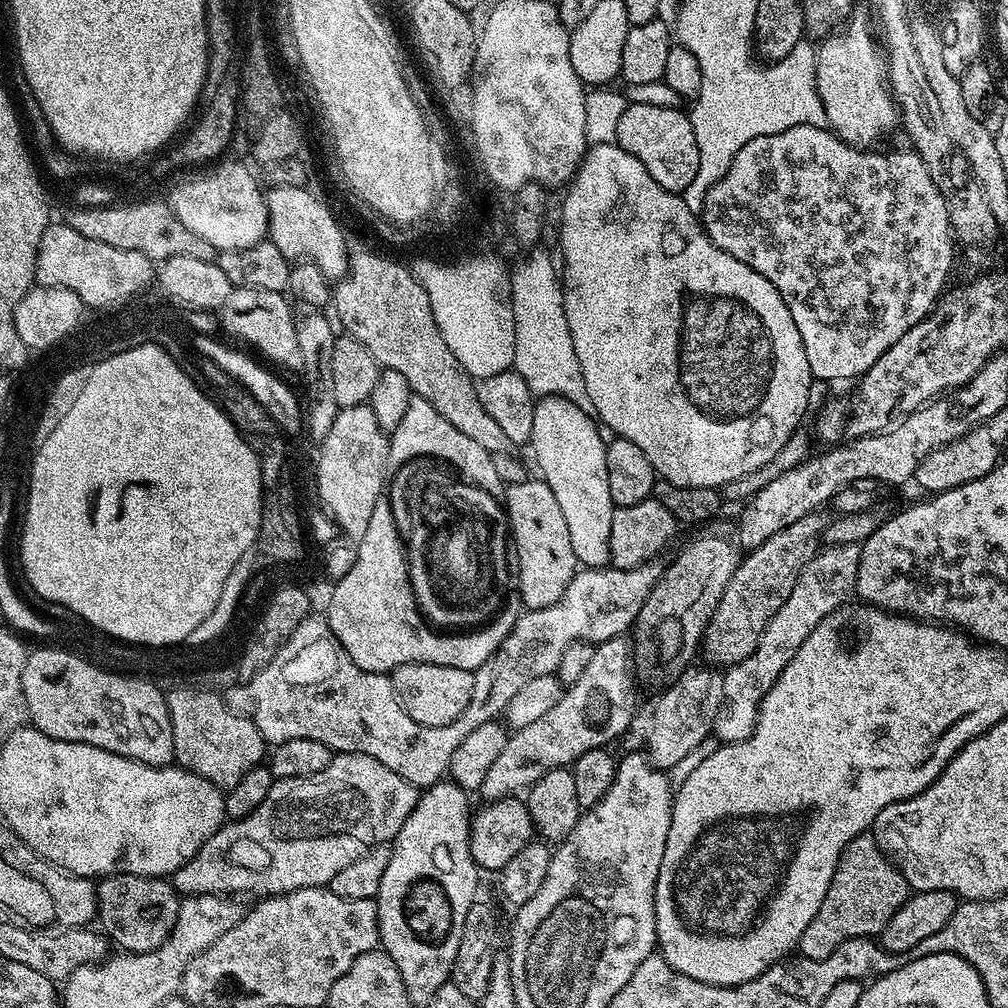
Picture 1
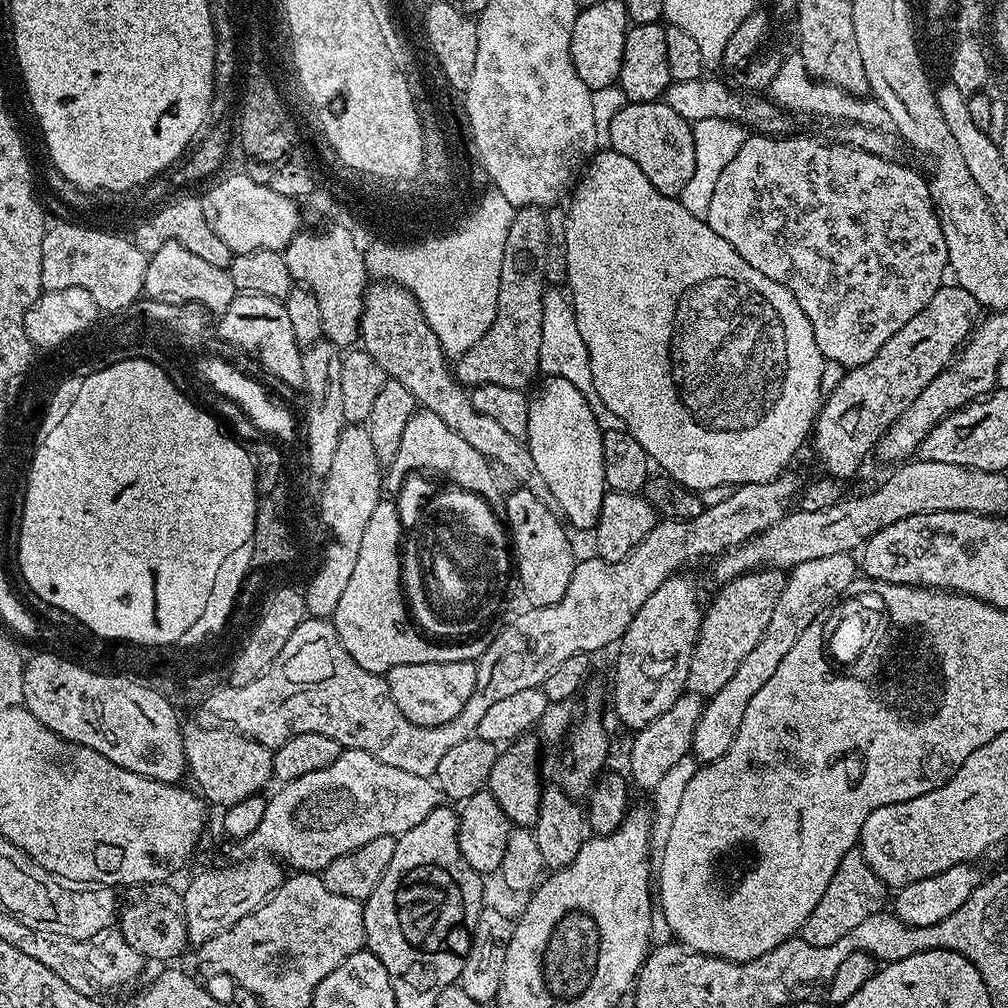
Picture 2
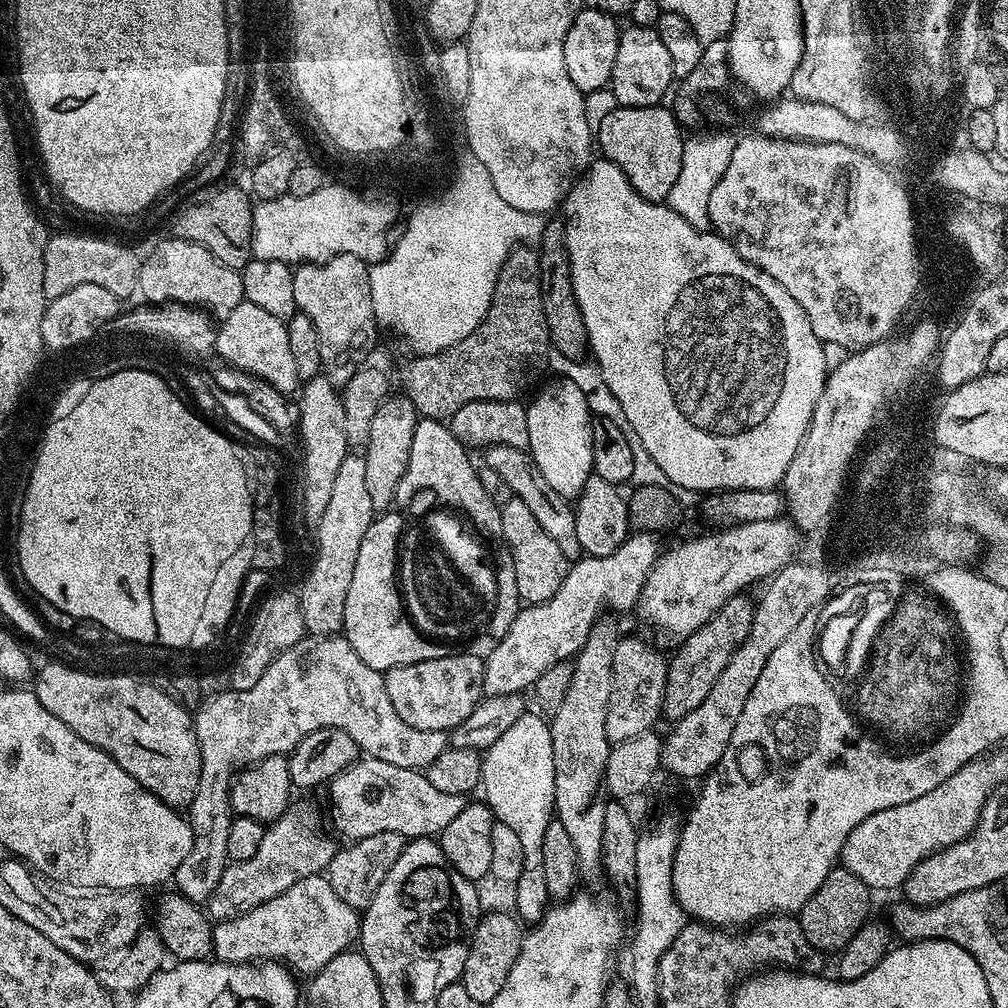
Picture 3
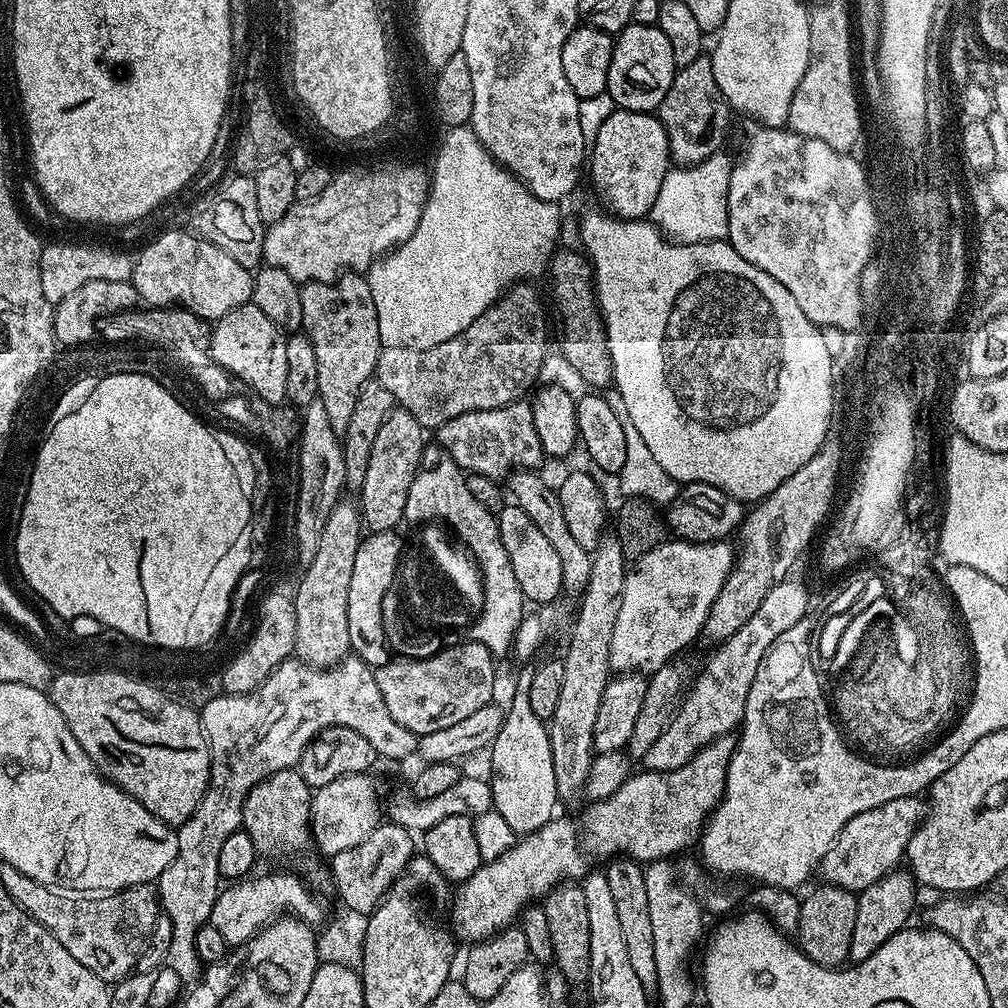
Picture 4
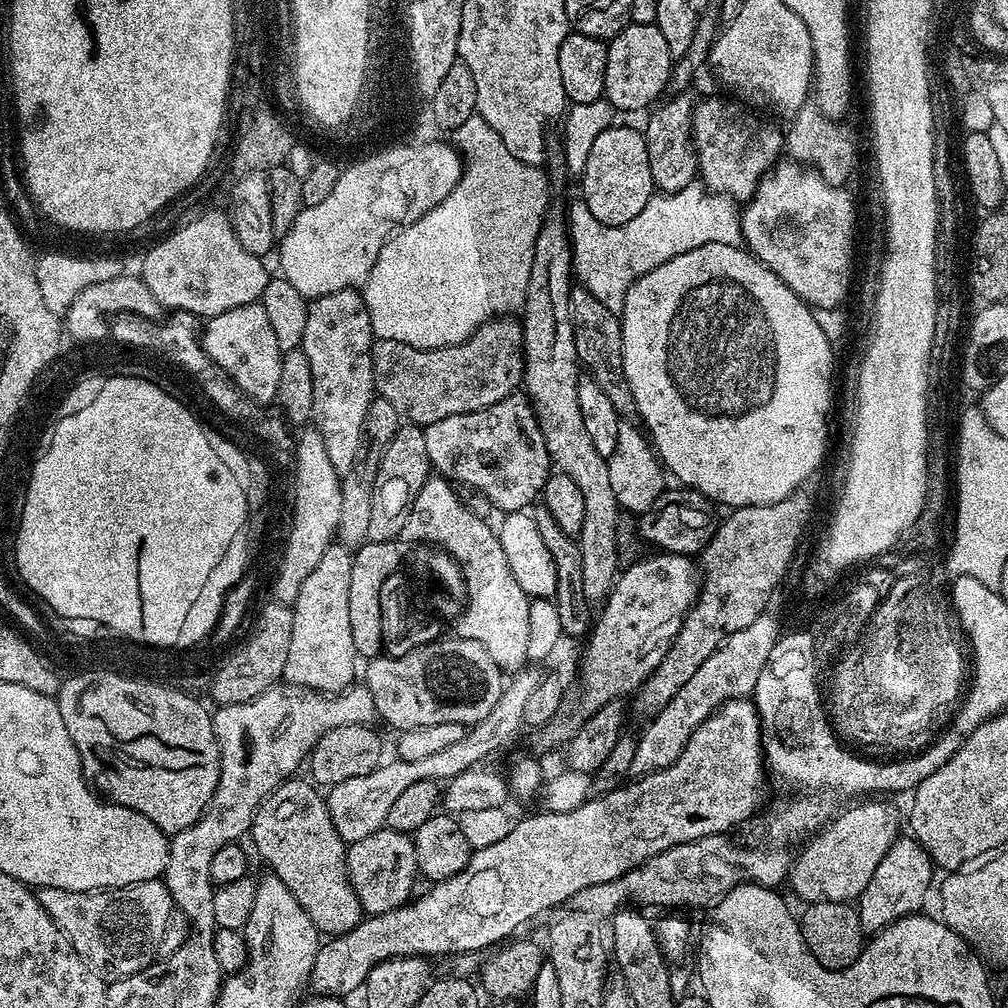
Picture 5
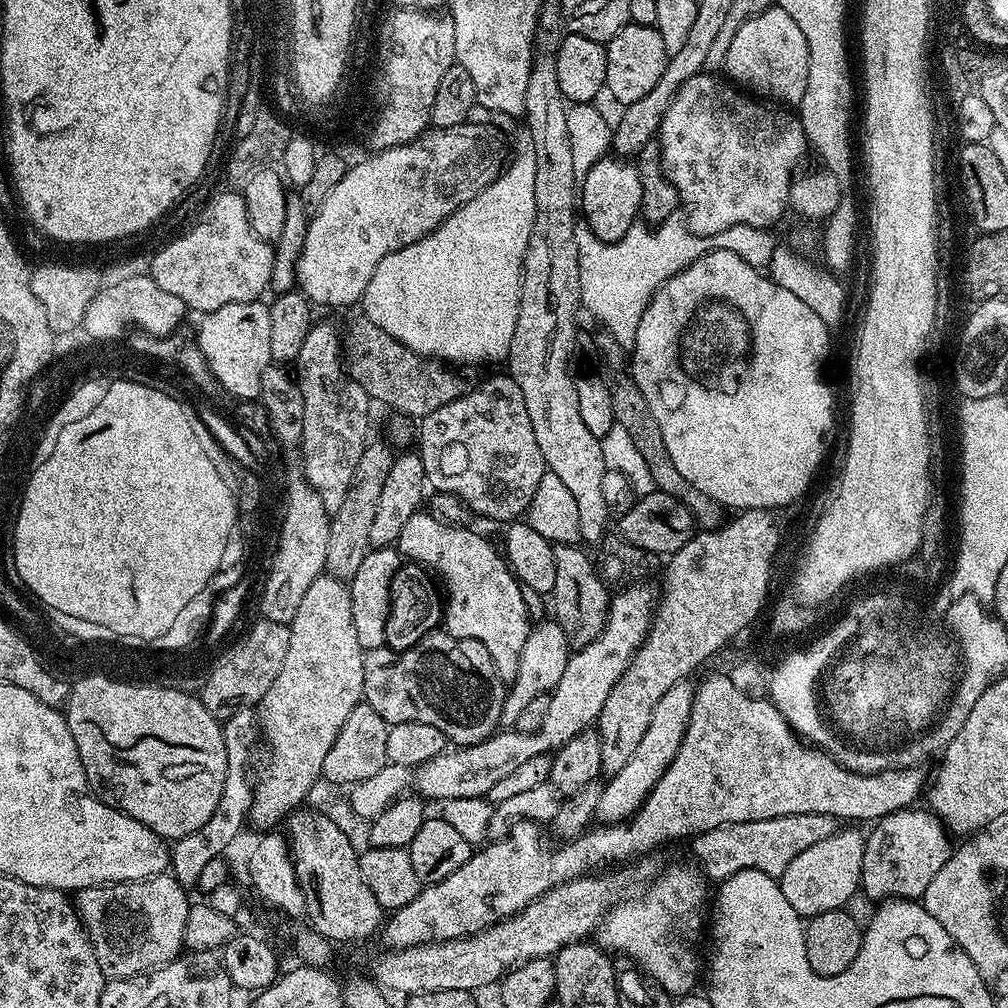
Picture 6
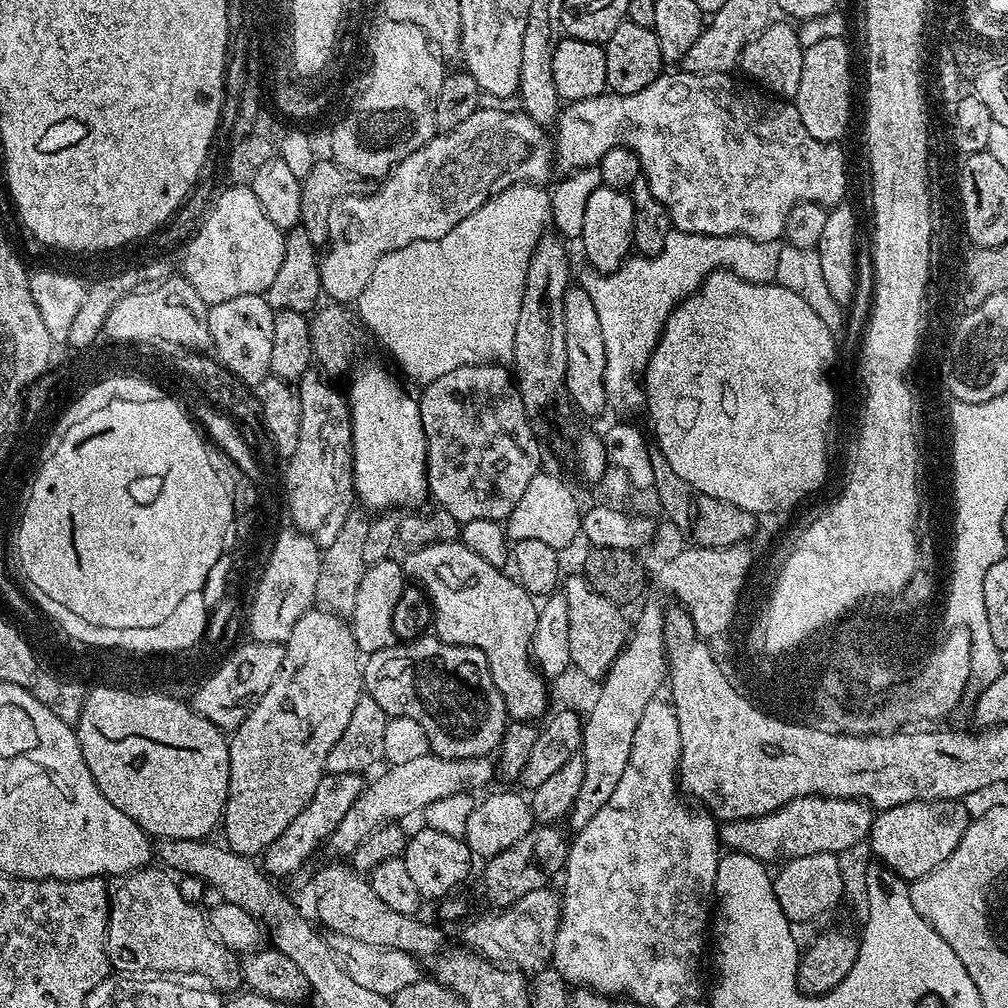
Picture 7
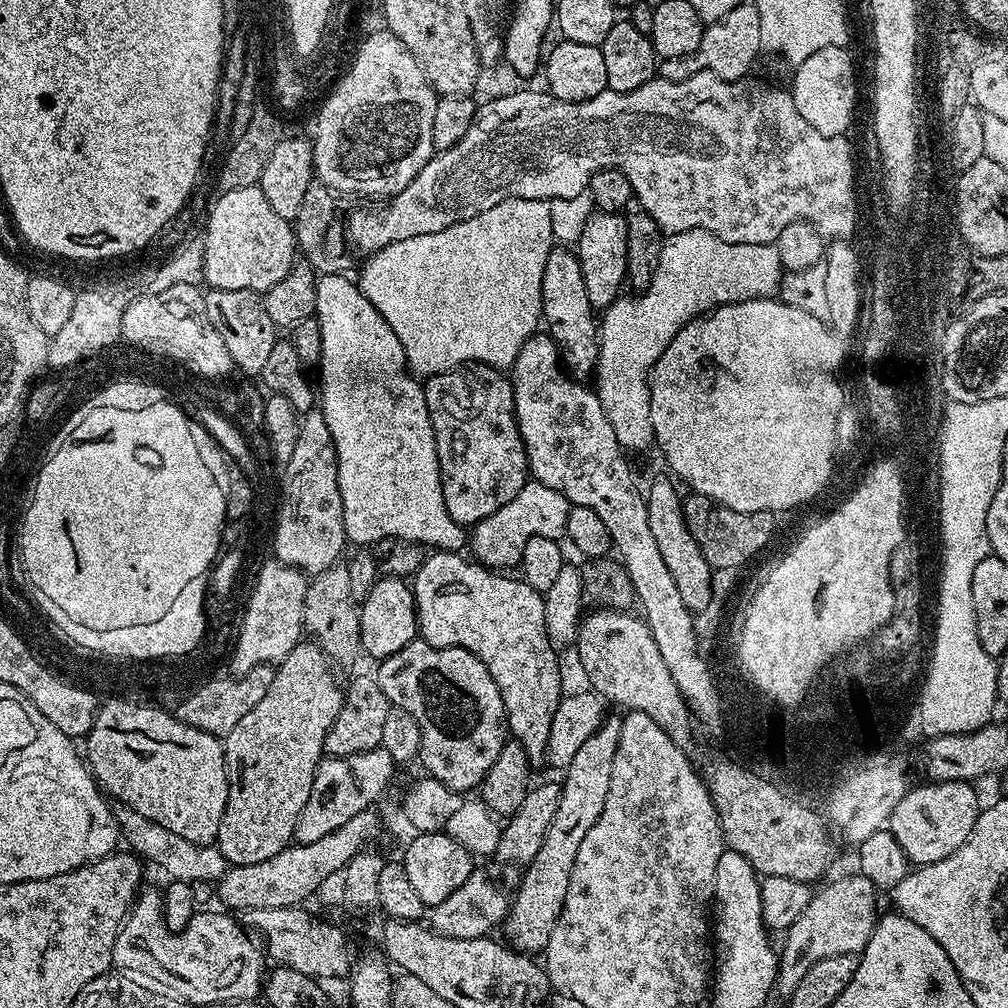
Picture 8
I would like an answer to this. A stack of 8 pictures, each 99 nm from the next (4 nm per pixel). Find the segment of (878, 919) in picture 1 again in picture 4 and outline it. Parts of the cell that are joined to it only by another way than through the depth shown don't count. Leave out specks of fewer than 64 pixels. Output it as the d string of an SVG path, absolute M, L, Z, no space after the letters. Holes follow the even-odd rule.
M827 882L821 883L821 885L821 888L814 889L805 900L803 897L799 901L795 935L800 936L798 947L814 962L818 962L824 968L839 968L848 960L850 942L854 938L854 918L858 914L857 893Z

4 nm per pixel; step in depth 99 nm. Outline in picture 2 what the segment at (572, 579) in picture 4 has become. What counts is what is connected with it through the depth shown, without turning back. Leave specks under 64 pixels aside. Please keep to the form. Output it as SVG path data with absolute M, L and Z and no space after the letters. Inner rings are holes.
M391 282L369 283L364 293L360 340L363 351L369 352L374 362L382 366L385 377L402 382L402 386L414 394L417 405L423 411L438 414L438 418L442 418L442 422L446 422L454 434L470 442L470 446L474 446L478 454L488 457L489 461L502 462L513 477L524 476L523 483L537 498L545 502L552 500L546 482L538 474L538 466L534 466L527 443L514 438L514 434L506 434L506 430L498 426L494 418L486 418L486 414L478 414L478 410L474 410L471 395L465 385L457 381L449 357L430 330L418 302L405 288Z

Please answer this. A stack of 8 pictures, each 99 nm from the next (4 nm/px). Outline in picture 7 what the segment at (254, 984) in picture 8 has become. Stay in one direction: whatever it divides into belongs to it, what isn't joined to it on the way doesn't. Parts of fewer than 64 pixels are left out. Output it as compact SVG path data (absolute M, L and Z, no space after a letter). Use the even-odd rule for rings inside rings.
M160 866L140 868L137 872L127 872L125 876L115 877L114 883L111 885L110 895L108 898L108 938L106 941L106 947L108 949L109 965L111 965L111 967L120 974L180 974L176 972L197 972L198 975L205 976L205 978L209 980L205 981L207 981L213 989L239 989L242 984L242 977L240 974L240 960L238 959L237 953L220 943L216 937L213 936L212 932L210 932L206 927L205 913L201 911L197 905L186 902L186 898L182 898L179 883L177 883L175 879L171 880L171 878L173 879L173 877Z

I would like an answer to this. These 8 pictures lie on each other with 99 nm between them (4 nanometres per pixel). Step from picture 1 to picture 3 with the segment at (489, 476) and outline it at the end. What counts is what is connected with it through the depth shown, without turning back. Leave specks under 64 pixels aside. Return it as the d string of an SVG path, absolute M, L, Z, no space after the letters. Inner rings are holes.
M417 419L414 439L410 441L410 458L406 462L406 474L402 474L402 482L398 482L395 503L408 504L419 492L433 492L441 500L441 505L452 510L461 508L482 535L503 537L501 505L496 504L482 486L477 465L472 465L468 452L469 449L453 434L445 421Z

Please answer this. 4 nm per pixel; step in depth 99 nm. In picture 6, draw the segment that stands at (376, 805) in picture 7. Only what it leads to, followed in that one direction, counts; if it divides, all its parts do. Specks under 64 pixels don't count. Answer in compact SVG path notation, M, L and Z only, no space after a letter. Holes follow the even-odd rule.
M644 582L621 588L624 589L617 596L615 593L611 597L602 634L598 634L598 638L591 640L586 647L575 649L571 653L562 678L550 693L550 710L546 710L546 722L542 722L539 730L500 730L487 736L482 742L446 750L430 758L430 762L420 765L414 772L415 791L425 801L487 797L490 786L518 770L518 766L530 762L530 758L555 753L557 748L570 742L574 734L593 727L599 721L602 706L606 706L606 698L610 698L610 690L614 690L618 678L622 678L622 674L636 657L636 651L644 645L658 603L657 593L651 592Z

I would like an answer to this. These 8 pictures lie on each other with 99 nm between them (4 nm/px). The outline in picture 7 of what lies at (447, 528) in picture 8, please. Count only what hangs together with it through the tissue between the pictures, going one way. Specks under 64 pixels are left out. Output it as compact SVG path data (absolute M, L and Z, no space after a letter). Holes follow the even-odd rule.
M364 364L364 365L362 365L361 368L358 369L357 372L353 374L352 385L350 385L349 388L346 388L346 395L348 397L348 409L350 410L350 414L352 415L352 422L351 422L351 427L352 427L352 486L354 489L355 499L357 501L359 501L359 503L361 500L361 502L365 504L365 506L363 505L363 507L365 509L373 508L373 510L374 510L373 513L376 513L376 514L383 513L385 510L408 510L413 507L413 506L411 506L411 504L418 504L418 505L414 505L414 506L420 506L420 503L422 503L424 499L426 501L429 499L430 493L428 490L428 463L426 462L426 450L428 449L428 443L426 442L426 434L422 430L422 414L420 413L419 399L417 399L417 397L415 395L411 396L411 394L408 393L407 390L404 389L403 386L400 385L399 382L396 381L395 378L392 377L391 374L388 373L387 370L384 369L383 366L380 364Z

